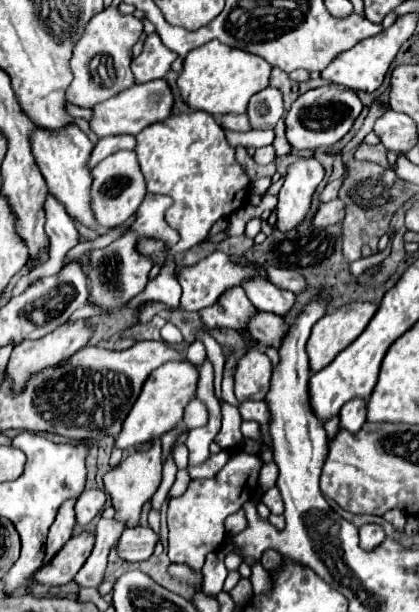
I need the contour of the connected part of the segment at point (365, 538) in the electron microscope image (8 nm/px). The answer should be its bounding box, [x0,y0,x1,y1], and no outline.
[359,524,385,550]

